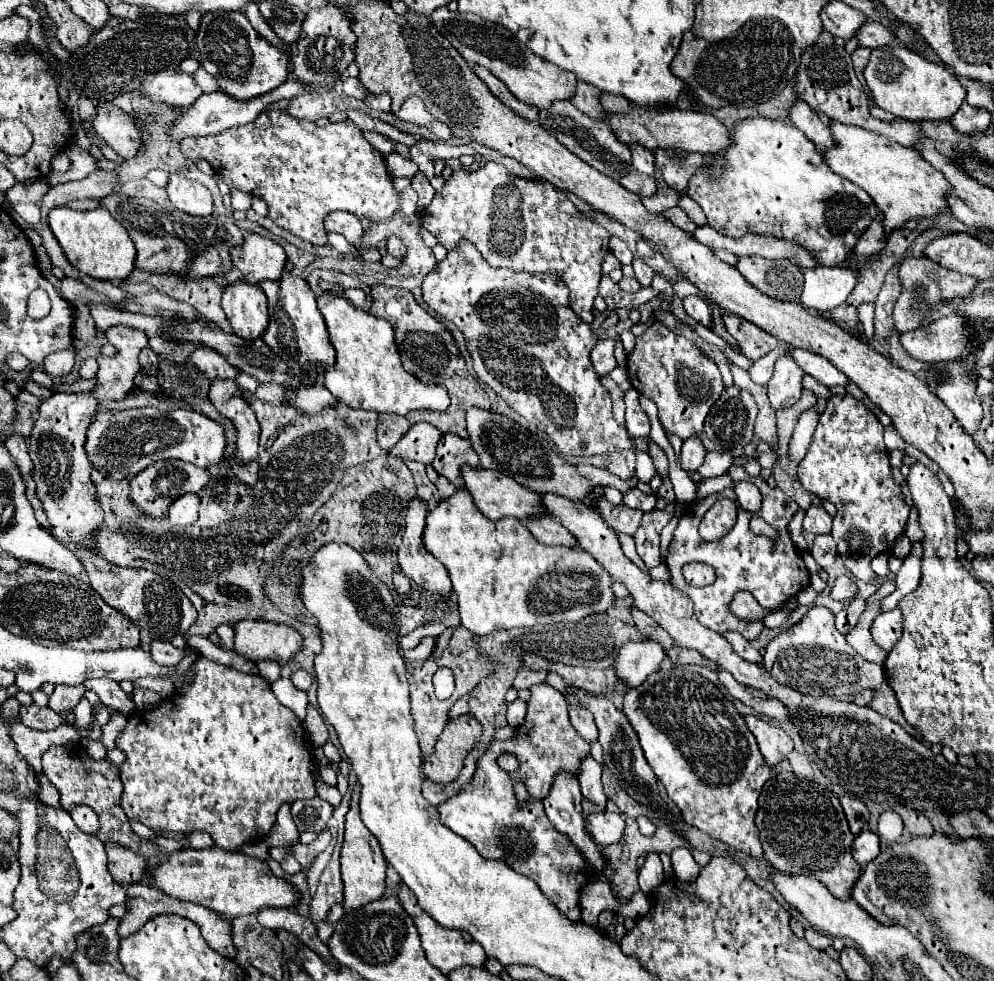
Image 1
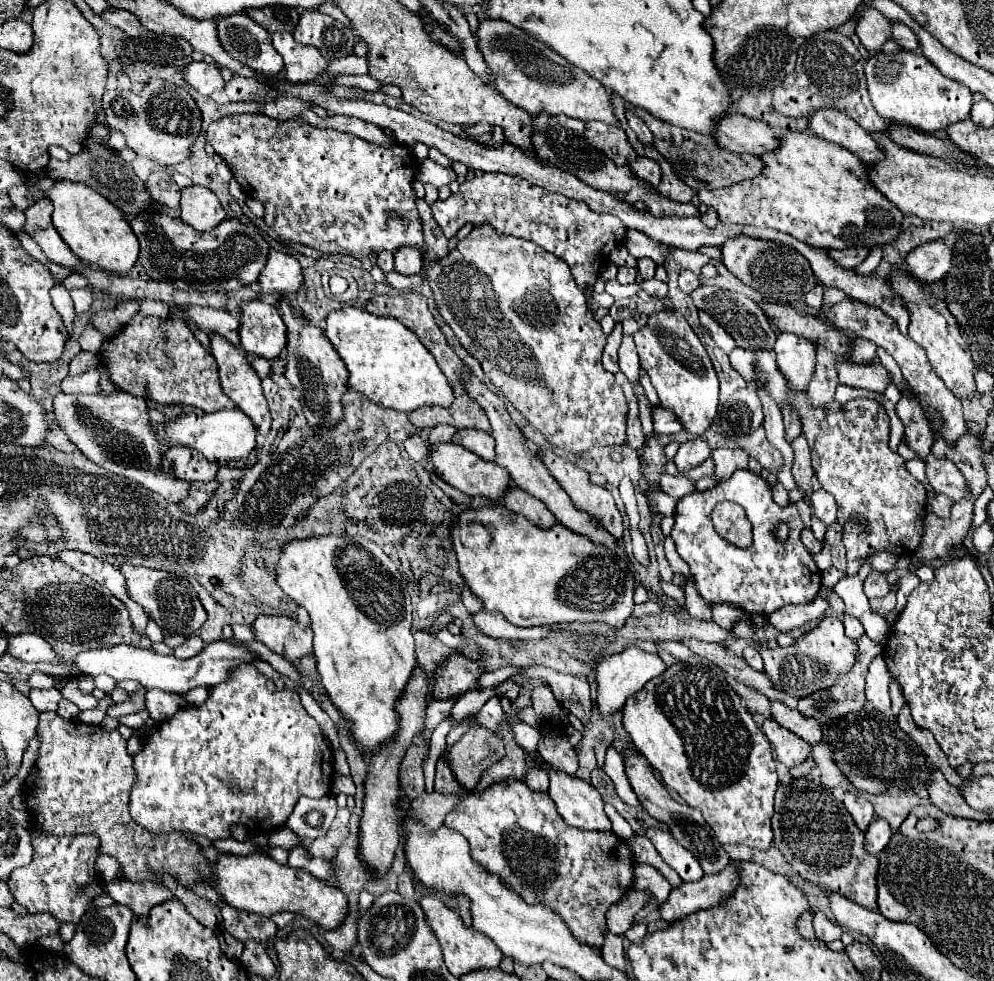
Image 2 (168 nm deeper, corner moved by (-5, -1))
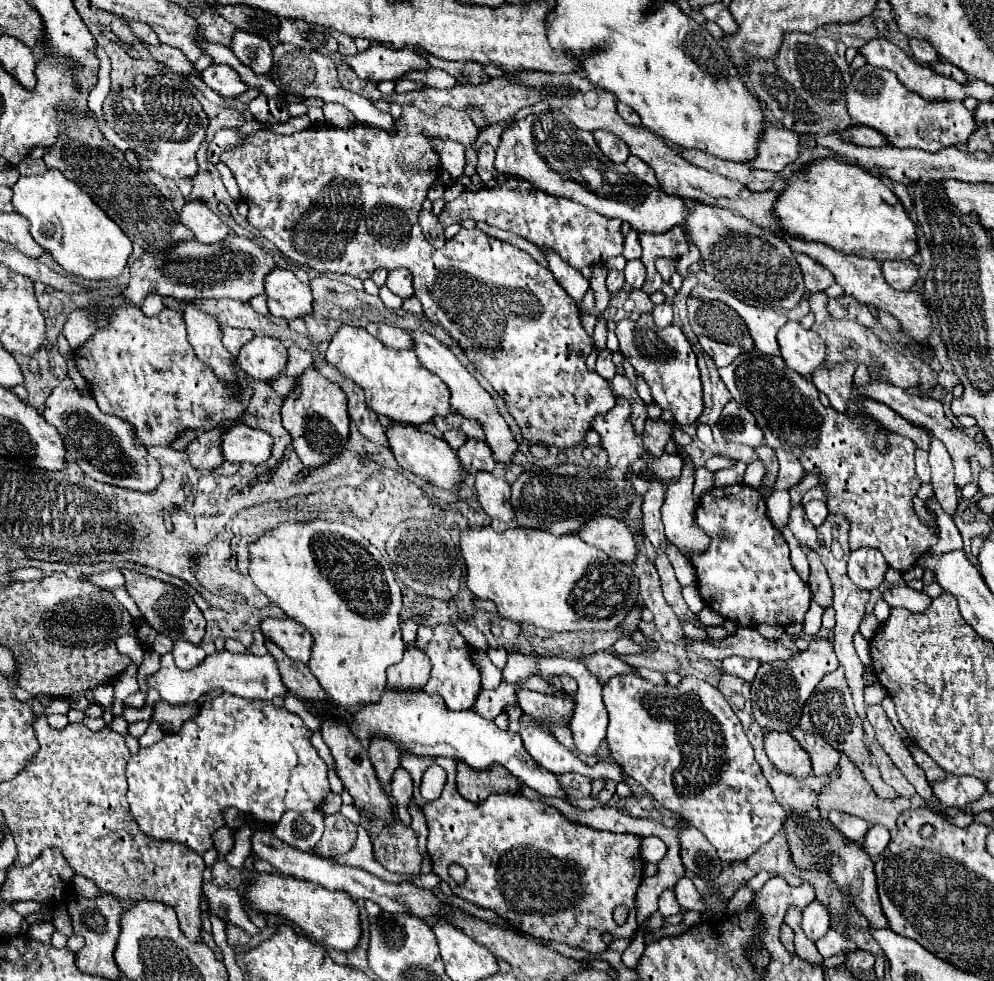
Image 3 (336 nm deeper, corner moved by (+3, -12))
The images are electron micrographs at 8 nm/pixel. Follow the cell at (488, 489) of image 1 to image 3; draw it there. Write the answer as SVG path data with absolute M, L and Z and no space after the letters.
M393 422L385 430L385 436L387 436L389 448L391 448L397 464L403 470L425 476L425 478L429 478L431 484L435 484L435 486L439 486L443 490L449 490L449 492L457 490L457 484L463 480L463 466L459 464L457 454L449 448L449 444L445 440L435 438L433 434L421 432L411 424L401 424L401 422Z

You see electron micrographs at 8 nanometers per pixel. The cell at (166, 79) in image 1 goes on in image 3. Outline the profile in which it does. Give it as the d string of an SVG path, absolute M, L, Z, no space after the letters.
M211 64L203 72L203 82L225 98L235 98L247 90L247 86L239 78L239 74L227 64Z

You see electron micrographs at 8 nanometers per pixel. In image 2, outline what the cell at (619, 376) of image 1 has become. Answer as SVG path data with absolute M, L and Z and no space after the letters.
M623 337L623 343L619 347L619 367L631 385L639 383L639 359L633 337Z

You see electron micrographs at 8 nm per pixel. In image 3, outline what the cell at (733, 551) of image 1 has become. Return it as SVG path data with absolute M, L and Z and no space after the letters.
M733 484L731 488L713 488L699 500L695 514L699 528L711 536L711 546L693 560L699 578L699 594L705 604L737 626L757 626L761 622L771 626L787 626L793 622L803 622L809 610L811 590L793 570L789 546L781 532L767 518L765 500L759 490L743 484Z

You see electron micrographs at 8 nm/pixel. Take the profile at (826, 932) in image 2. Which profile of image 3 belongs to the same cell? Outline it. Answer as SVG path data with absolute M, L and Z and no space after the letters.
M813 900L802 911L801 928L811 938L817 940L829 930L829 910L819 900Z

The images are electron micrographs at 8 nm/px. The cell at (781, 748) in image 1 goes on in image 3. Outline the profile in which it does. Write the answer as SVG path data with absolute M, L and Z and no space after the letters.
M789 732L765 734L765 752L773 766L785 774L795 778L807 778L811 774L811 758Z

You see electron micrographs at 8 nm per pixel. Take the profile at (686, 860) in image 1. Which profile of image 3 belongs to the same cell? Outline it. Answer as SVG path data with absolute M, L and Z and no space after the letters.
M649 836L649 838L641 838L641 858L645 862L653 862L657 864L667 852L667 846L663 844L663 840Z

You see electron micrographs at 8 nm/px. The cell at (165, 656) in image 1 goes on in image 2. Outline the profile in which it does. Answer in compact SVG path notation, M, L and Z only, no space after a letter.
M193 635L193 637L189 637L189 639L183 643L183 647L177 647L177 649L173 651L173 655L175 655L177 659L189 659L189 657L195 657L201 649L203 649L203 641L201 641L197 635Z

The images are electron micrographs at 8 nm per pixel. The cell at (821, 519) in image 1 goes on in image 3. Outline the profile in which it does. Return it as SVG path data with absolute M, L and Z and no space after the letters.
M819 500L807 502L807 504L805 504L805 510L807 510L807 518L813 522L815 528L819 528L819 526L825 522L827 514L829 514L827 504L825 504L825 502L819 502Z

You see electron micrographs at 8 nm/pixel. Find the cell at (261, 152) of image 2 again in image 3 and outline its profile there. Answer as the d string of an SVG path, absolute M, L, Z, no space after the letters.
M403 106L403 114L401 114L401 120L395 120L395 134L379 128L379 126L369 126L369 124L355 124L353 128L337 128L337 126L329 126L325 122L319 122L319 124L313 124L311 128L307 130L301 130L297 134L275 134L271 130L259 130L251 136L245 138L245 142L239 146L239 148L233 148L233 150L227 150L221 154L221 160L231 168L239 188L241 188L241 196L243 196L243 202L247 202L249 206L249 214L247 214L247 220L253 228L257 228L265 238L269 238L287 258L295 260L297 264L301 266L309 266L317 272L333 272L333 274L349 274L349 276L355 276L359 280L367 280L373 270L377 268L385 268L385 270L395 270L395 268L407 268L411 270L413 278L415 278L415 296L419 298L419 302L423 304L423 310L425 310L425 316L427 320L435 320L441 328L445 328L449 332L449 336L463 348L463 352L467 354L467 358L471 360L471 364L491 382L491 386L501 394L501 398L505 400L507 408L509 408L509 414L515 418L515 422L519 424L521 432L523 432L523 438L527 442L545 442L545 444L551 444L551 446L557 446L557 448L569 448L569 446L575 446L575 444L581 444L583 438L585 438L585 430L591 426L591 418L597 416L597 414L603 414L607 410L611 410L615 406L615 394L613 390L609 388L607 380L603 380L599 374L595 372L589 372L587 366L585 366L585 358L591 354L593 350L593 342L591 338L587 336L587 332L583 330L581 322L579 322L579 306L577 302L557 284L555 276L551 270L539 266L527 252L503 242L503 240L497 240L497 238L491 238L487 236L485 232L481 232L479 228L461 228L449 242L445 242L445 246L441 250L435 250L433 254L433 248L431 244L427 242L427 238L423 236L421 228L419 228L419 212L421 212L421 206L423 206L423 200L427 198L427 190L431 188L431 184L441 176L441 160L439 160L439 154L435 152L435 148L431 146L431 140L433 138L441 138L441 140L455 140L455 142L461 142L465 146L465 156L467 156L467 162L477 166L477 152L473 148L473 142L477 140L477 126L473 124L473 120L461 112L461 110L455 110L451 106L443 106L435 116L427 116L425 112L421 112L419 108L415 106Z

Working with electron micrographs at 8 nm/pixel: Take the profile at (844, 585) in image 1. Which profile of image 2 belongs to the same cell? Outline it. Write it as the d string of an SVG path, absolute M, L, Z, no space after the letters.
M871 573L867 579L865 579L865 595L869 599L873 597L883 597L891 591L891 585L887 583L887 575L885 573Z

